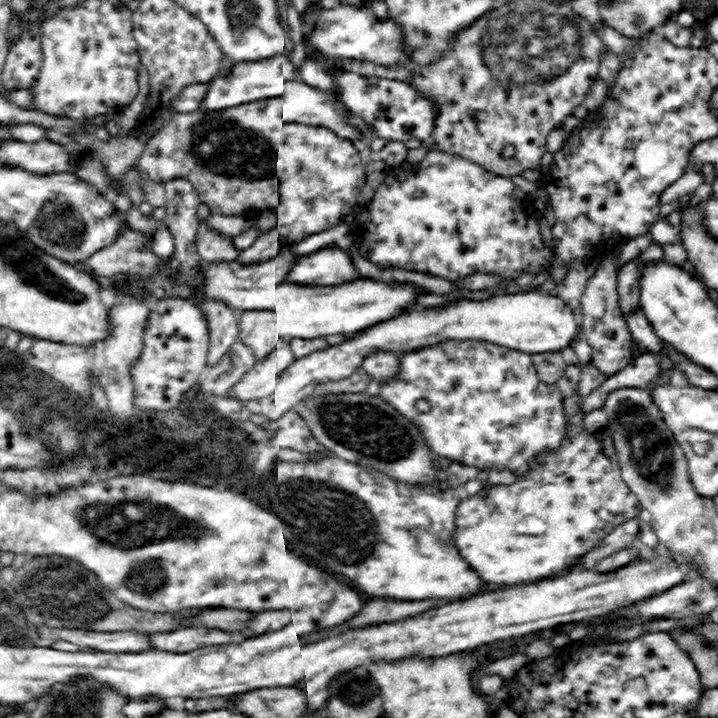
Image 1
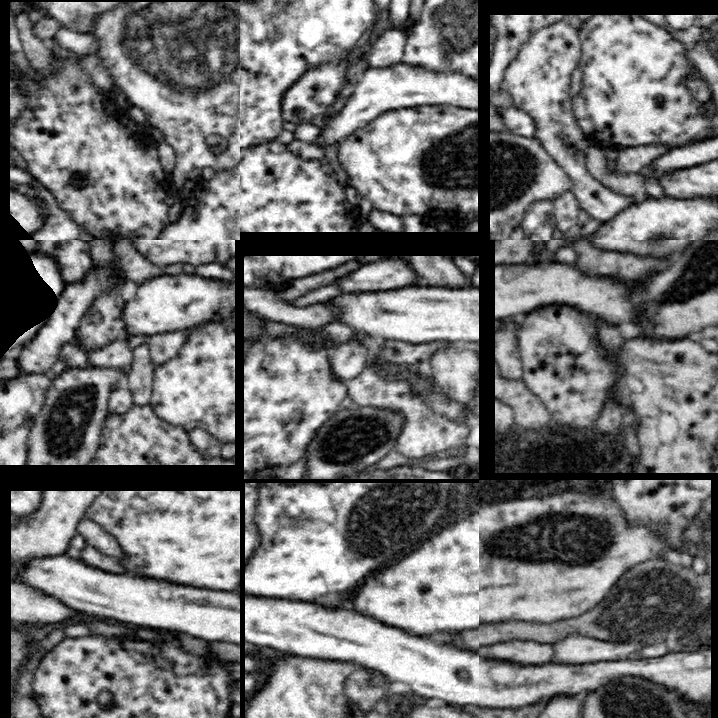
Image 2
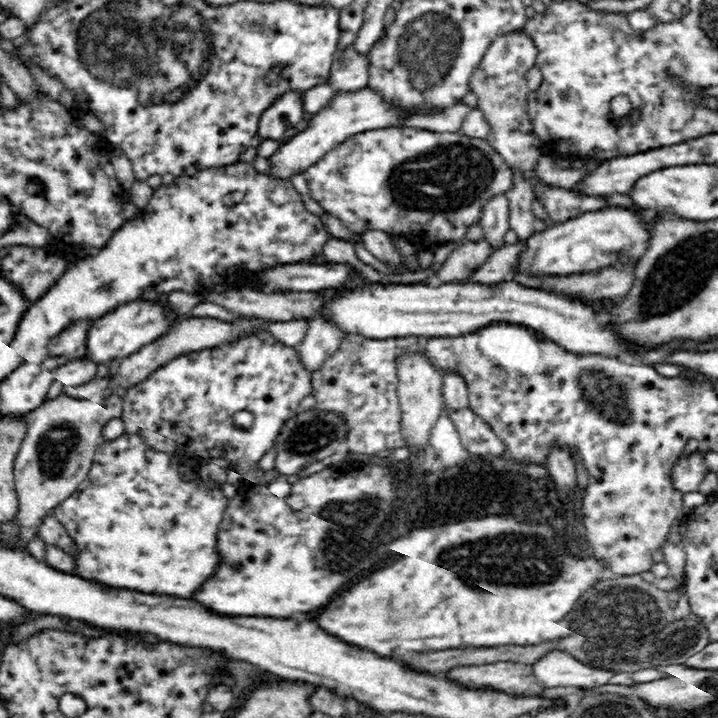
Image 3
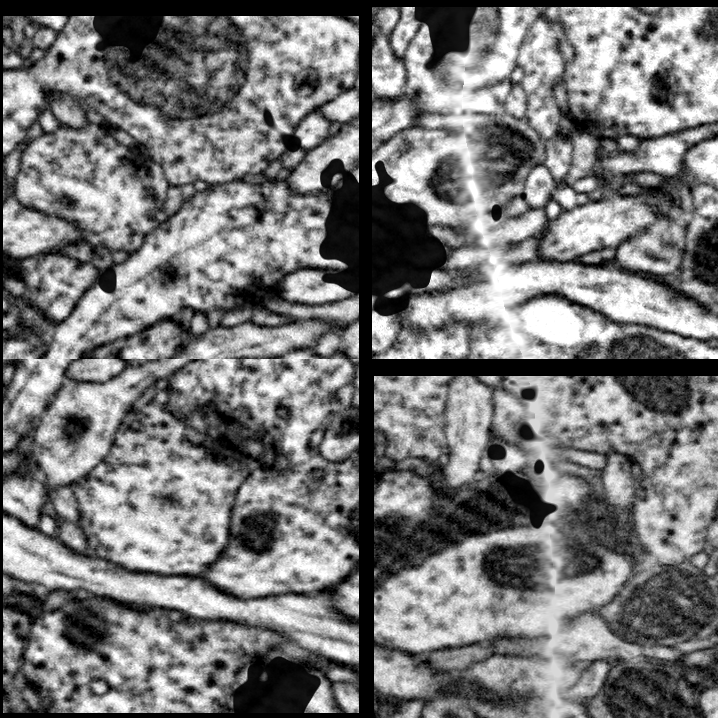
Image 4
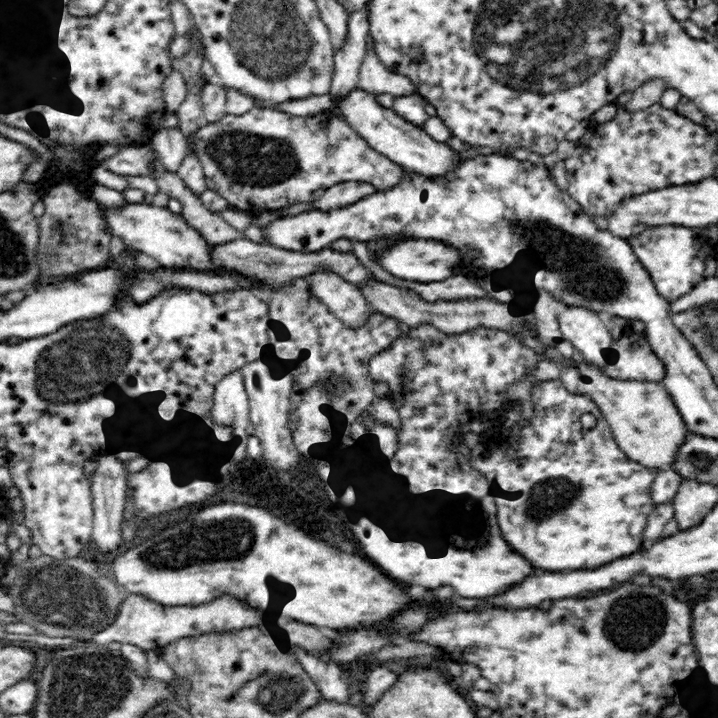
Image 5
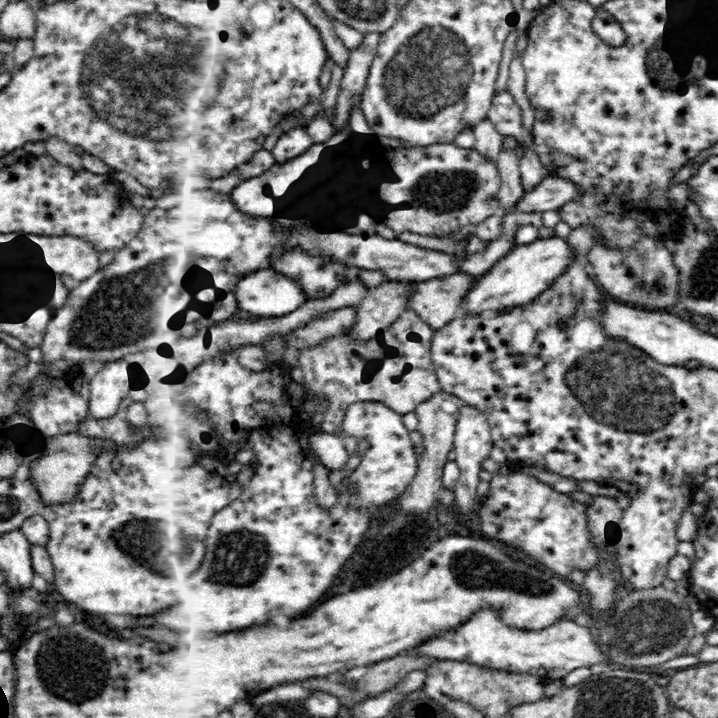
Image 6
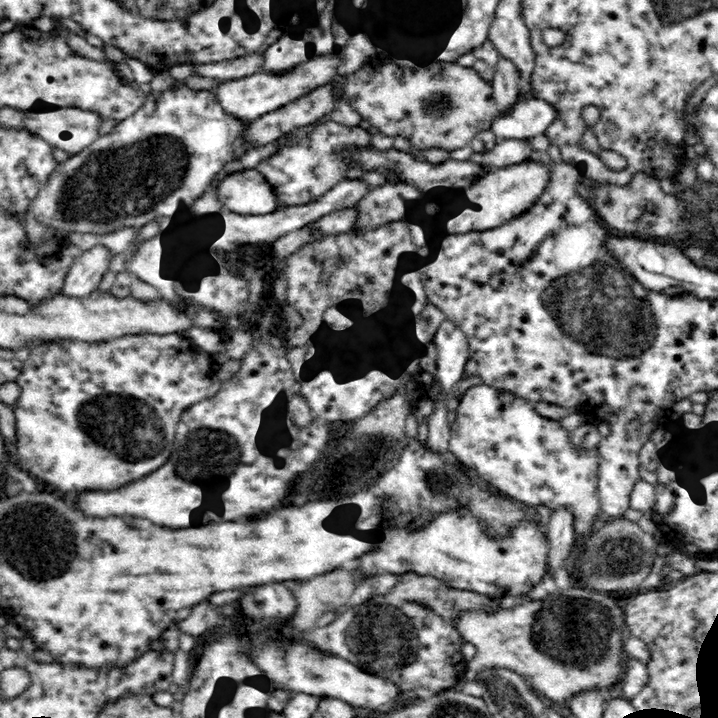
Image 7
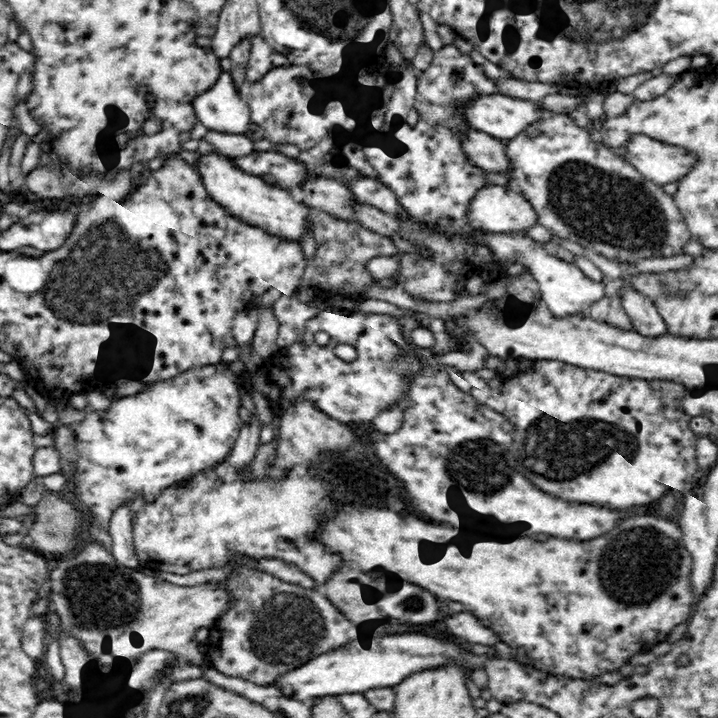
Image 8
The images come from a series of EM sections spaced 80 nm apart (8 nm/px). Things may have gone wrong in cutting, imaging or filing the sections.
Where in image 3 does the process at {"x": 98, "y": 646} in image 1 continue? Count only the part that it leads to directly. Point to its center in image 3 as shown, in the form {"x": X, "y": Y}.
{"x": 556, "y": 668}

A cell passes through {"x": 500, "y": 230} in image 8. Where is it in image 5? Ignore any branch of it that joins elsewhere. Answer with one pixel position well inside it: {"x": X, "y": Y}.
{"x": 429, "y": 260}

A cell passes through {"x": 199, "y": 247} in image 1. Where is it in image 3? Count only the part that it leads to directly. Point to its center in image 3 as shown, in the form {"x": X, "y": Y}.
{"x": 469, "y": 258}

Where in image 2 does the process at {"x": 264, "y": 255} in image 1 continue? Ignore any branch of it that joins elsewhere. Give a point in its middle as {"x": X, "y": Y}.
{"x": 436, "y": 268}

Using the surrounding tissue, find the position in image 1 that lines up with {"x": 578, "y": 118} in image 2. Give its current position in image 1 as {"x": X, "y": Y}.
{"x": 140, "y": 90}

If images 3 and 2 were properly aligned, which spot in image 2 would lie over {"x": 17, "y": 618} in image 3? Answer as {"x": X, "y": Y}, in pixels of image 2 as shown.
{"x": 49, "y": 612}

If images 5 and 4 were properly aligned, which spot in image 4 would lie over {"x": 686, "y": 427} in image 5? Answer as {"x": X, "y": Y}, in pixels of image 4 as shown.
{"x": 35, "y": 430}

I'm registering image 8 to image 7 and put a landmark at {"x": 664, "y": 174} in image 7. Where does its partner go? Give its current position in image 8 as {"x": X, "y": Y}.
{"x": 69, "y": 152}

